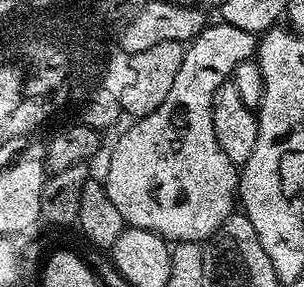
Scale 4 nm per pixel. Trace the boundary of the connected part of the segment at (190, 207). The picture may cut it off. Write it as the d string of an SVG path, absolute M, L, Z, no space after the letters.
M221 21L221 34L205 34L205 42L199 41L198 38L193 39L192 42L196 44L197 50L192 50L189 45L186 45L183 65L175 76L175 84L171 87L171 92L167 92L167 100L163 100L163 104L159 104L159 108L155 108L155 112L136 119L132 123L133 127L130 130L122 132L121 139L114 144L113 151L109 154L109 171L103 175L105 191L107 196L111 196L111 204L115 204L115 208L119 208L119 212L125 217L125 221L130 227L139 230L150 230L160 238L164 238L173 244L178 242L204 243L212 238L213 233L228 220L230 214L234 213L235 203L239 198L239 170L235 163L227 160L227 156L223 153L223 148L219 148L219 140L215 140L213 101L217 95L217 90L230 77L234 67L238 66L240 62L250 61L256 55L258 39L251 32L229 34L229 24Z

